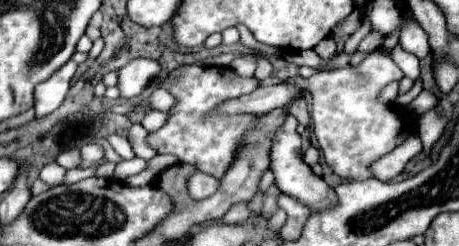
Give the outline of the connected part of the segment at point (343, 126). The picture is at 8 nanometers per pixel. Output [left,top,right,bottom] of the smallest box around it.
[309,52,409,180]

